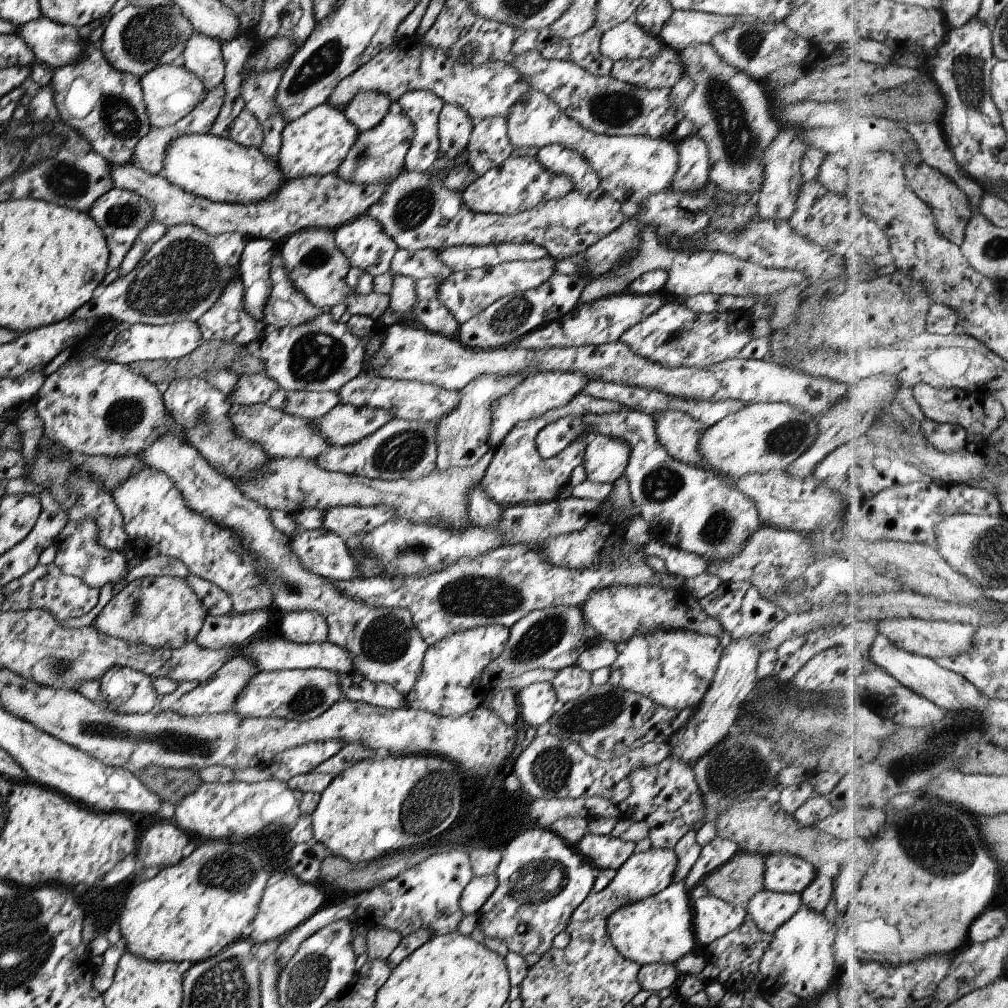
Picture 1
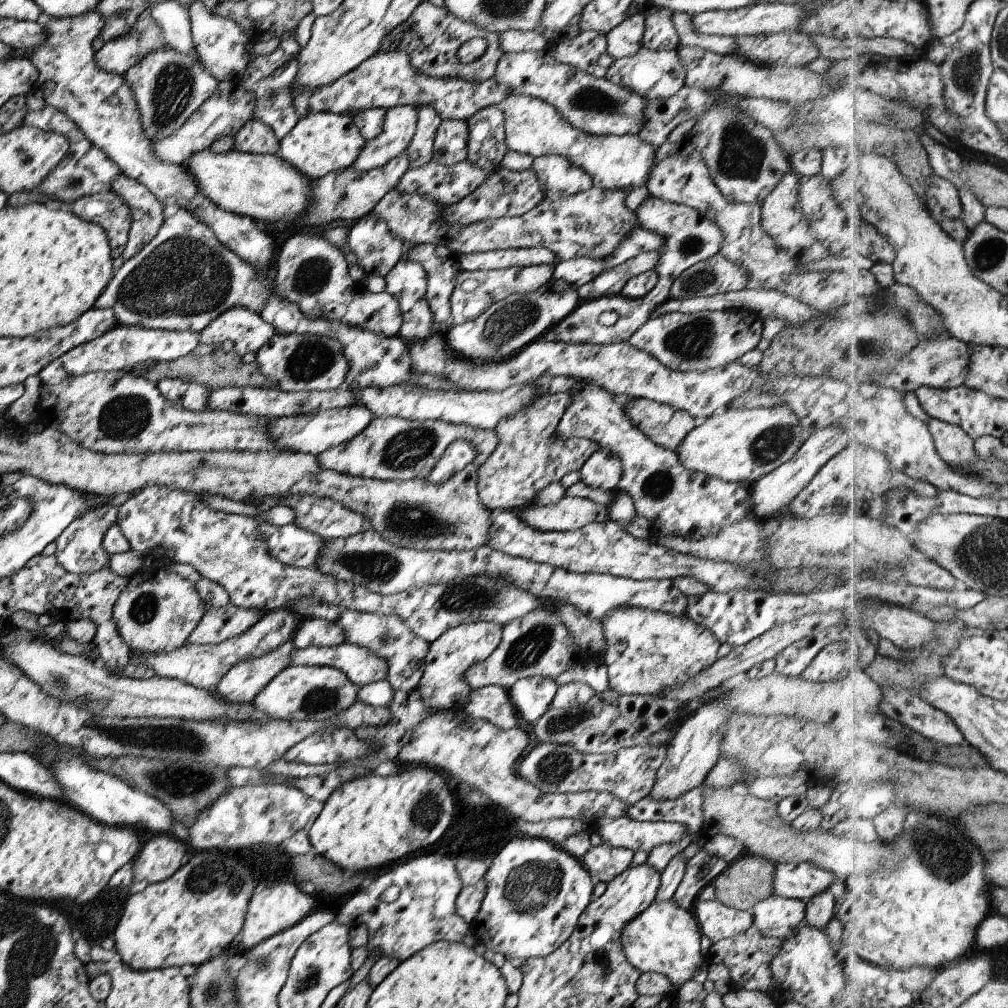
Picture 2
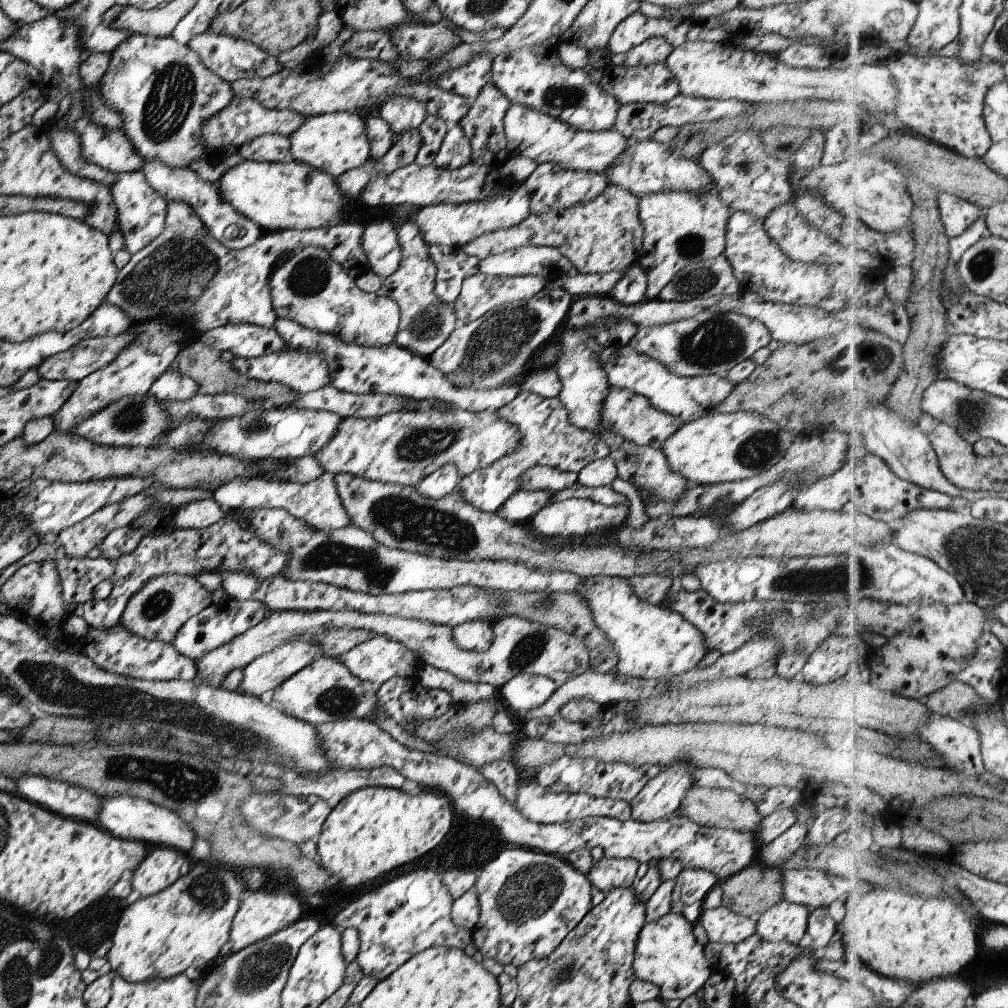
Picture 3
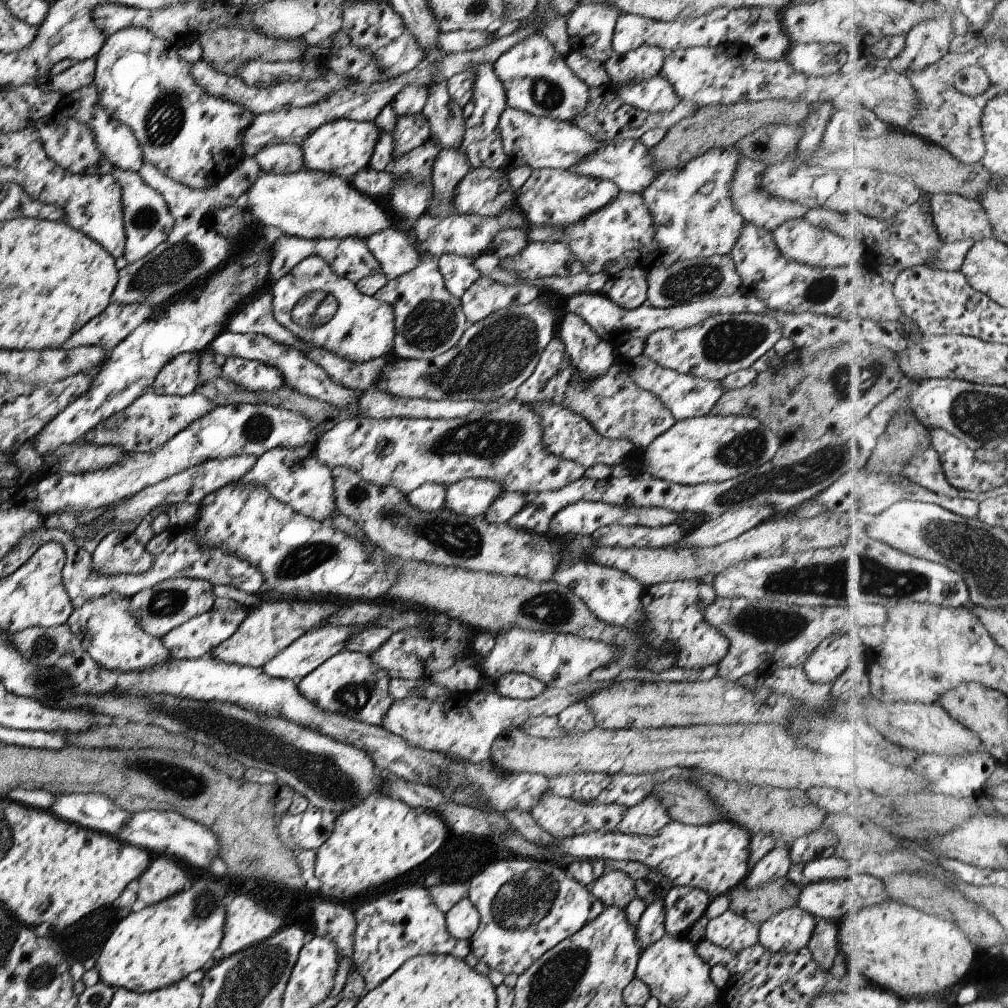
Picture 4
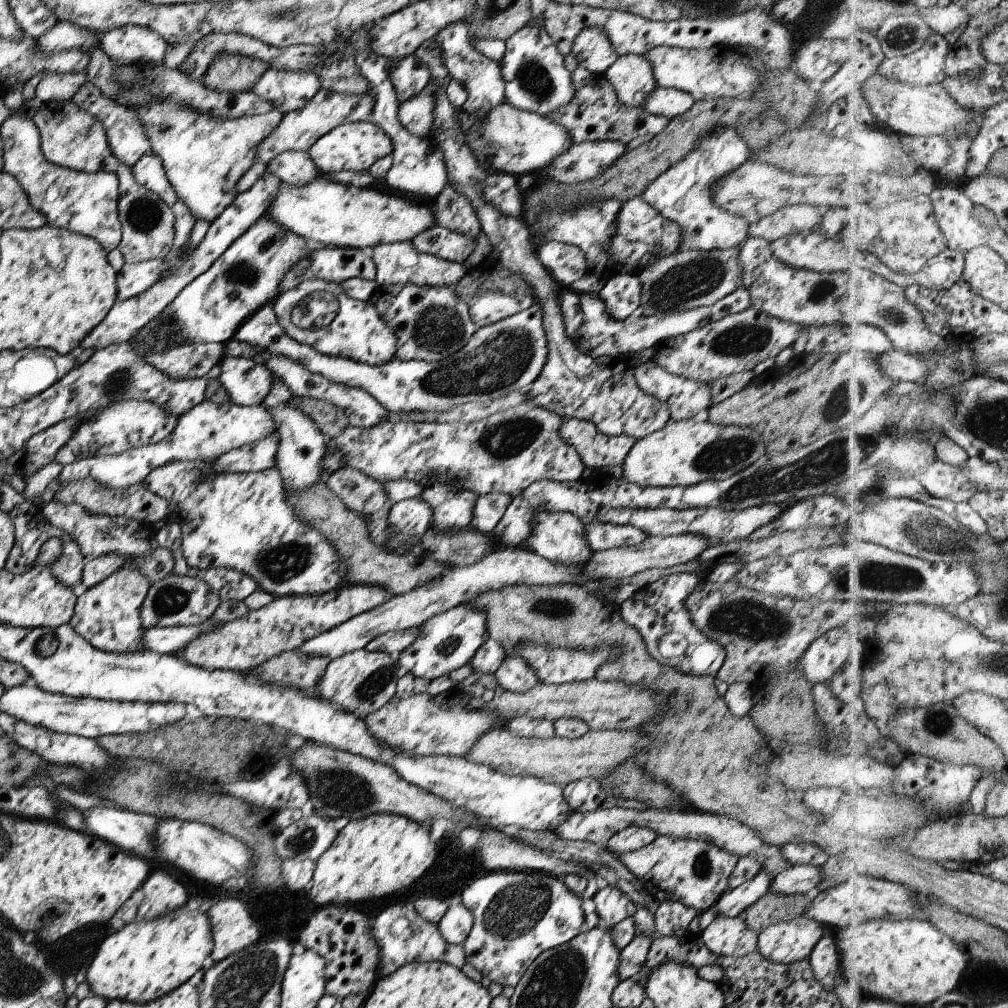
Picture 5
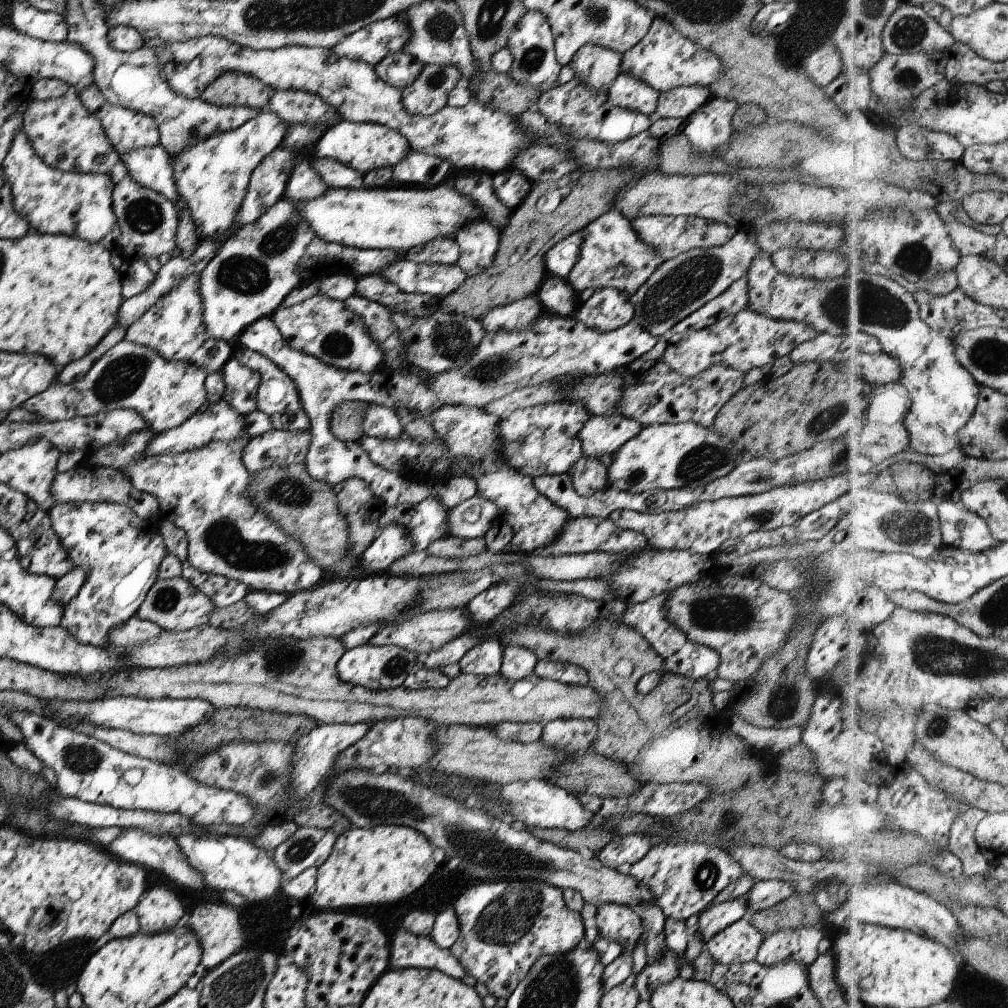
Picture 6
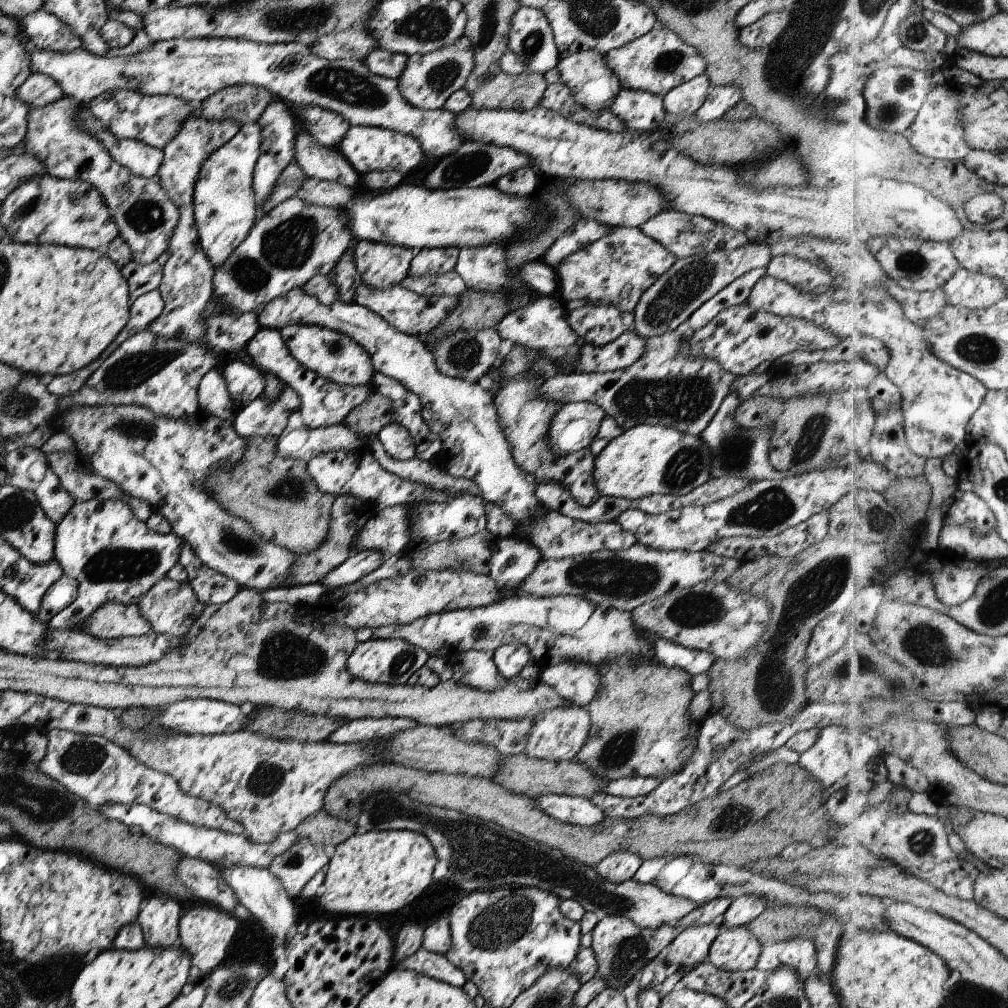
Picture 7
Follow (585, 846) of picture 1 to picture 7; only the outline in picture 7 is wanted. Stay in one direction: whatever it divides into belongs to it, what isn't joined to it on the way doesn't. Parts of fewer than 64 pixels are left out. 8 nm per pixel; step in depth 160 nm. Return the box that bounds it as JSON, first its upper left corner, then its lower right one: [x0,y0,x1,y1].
[590,914,683,991]

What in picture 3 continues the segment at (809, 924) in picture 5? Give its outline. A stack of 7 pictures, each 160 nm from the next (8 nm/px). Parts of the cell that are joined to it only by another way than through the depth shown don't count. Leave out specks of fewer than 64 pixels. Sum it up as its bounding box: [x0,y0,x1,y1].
[755,900,808,945]

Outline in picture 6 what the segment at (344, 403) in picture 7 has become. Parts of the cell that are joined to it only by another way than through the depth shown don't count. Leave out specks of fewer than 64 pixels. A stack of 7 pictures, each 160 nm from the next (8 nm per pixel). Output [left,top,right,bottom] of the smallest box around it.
[237,311,660,509]

